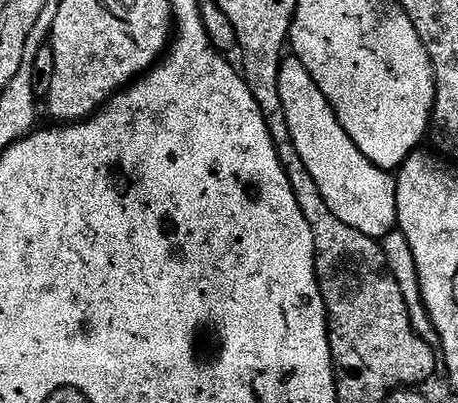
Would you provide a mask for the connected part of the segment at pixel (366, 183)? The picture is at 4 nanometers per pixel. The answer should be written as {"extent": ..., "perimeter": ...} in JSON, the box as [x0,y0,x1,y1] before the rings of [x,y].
{"extent":[278,55,438,342],"perimeter":[[[290,55],[283,60],[278,68],[278,86],[284,119],[288,123],[296,155],[300,155],[300,159],[306,164],[308,175],[312,175],[324,203],[328,203],[328,211],[332,211],[332,215],[336,215],[340,223],[369,237],[381,239],[380,244],[390,273],[404,295],[412,327],[425,341],[437,342],[438,332],[434,330],[426,304],[422,302],[414,258],[401,240],[393,241],[392,238],[386,237],[398,229],[397,180],[387,170],[376,167],[376,163],[369,161],[360,151],[360,147],[356,147],[348,131],[344,131],[344,127],[339,123],[324,91],[320,91],[316,79],[312,79],[299,57]]]}

